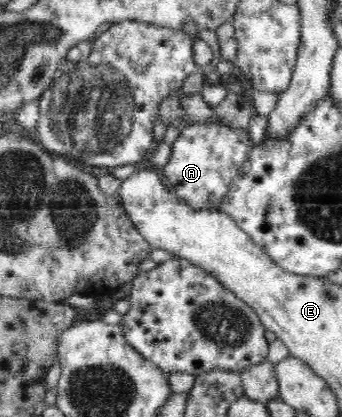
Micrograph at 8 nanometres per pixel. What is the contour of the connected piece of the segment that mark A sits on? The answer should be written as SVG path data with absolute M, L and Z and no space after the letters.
M222 120L209 122L190 122L182 126L178 139L171 144L168 161L163 165L162 171L166 181L174 188L179 196L190 207L219 210L222 198L232 185L233 179L238 177L240 169L254 149L251 133L247 129L235 129L224 124Z

